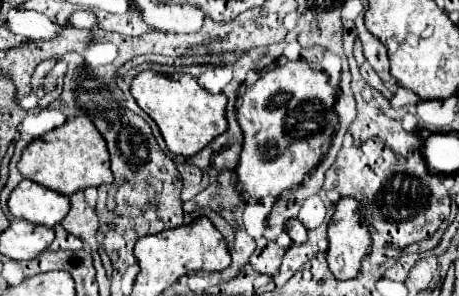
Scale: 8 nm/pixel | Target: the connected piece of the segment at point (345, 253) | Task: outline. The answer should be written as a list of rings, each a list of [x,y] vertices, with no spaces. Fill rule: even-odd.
[[[341,197],[337,203],[335,203],[335,213],[331,217],[331,223],[329,223],[329,249],[327,249],[327,263],[329,263],[329,269],[331,273],[337,277],[337,279],[353,279],[357,277],[359,273],[359,267],[361,267],[361,261],[363,257],[369,253],[369,247],[371,247],[371,237],[369,237],[369,231],[367,231],[367,225],[361,221],[361,203],[353,197]]]

